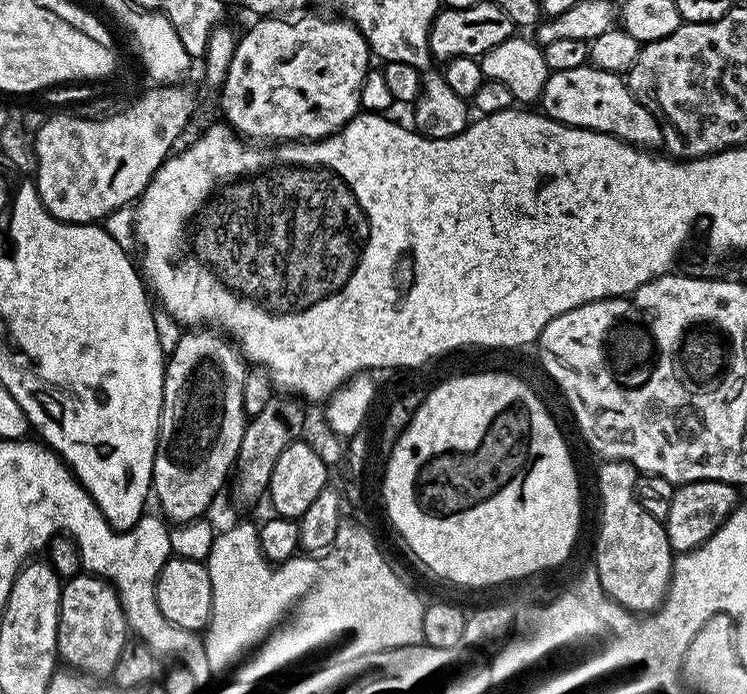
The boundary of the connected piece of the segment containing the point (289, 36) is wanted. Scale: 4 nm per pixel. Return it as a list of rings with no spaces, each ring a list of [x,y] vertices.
[[[300,10],[295,14],[268,14],[260,20],[244,37],[236,41],[233,60],[224,78],[220,96],[220,108],[224,111],[223,119],[229,128],[252,142],[303,142],[305,140],[323,140],[326,136],[333,136],[339,132],[353,116],[361,111],[360,91],[366,74],[370,71],[370,49],[364,35],[356,29],[356,25],[347,19],[327,20],[324,16],[315,16],[312,10]]]

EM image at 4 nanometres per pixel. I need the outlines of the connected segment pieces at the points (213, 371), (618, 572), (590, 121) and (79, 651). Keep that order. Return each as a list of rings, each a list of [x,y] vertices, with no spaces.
[[[208,326],[185,332],[188,333],[177,342],[173,352],[171,349],[166,360],[162,414],[158,422],[158,442],[152,471],[151,495],[160,503],[159,511],[173,525],[201,519],[207,513],[204,511],[215,502],[216,495],[223,488],[225,491],[236,455],[242,446],[246,423],[242,390],[250,371],[239,347],[227,335]]]
[[[625,460],[603,461],[598,470],[598,492],[600,494],[600,537],[596,540],[596,565],[594,571],[600,579],[602,590],[614,602],[626,610],[647,614],[656,611],[664,603],[668,584],[672,581],[672,561],[674,553],[666,538],[666,530],[661,521],[655,520],[636,501],[637,470]]]
[[[591,63],[574,66],[574,70],[558,70],[549,75],[542,97],[543,115],[572,128],[589,128],[616,136],[637,148],[656,150],[664,143],[658,121],[642,106],[628,89],[623,75],[593,68]]]
[[[77,574],[63,581],[60,590],[60,617],[56,655],[69,669],[85,676],[111,677],[118,653],[128,643],[130,633],[115,588],[102,576]]]

